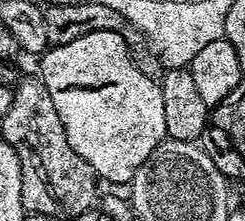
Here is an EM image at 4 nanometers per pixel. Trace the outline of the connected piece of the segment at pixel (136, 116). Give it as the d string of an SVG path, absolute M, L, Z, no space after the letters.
M97 31L95 35L75 37L75 41L67 41L67 45L50 46L40 56L39 63L41 84L47 93L51 93L51 101L55 101L55 113L59 113L59 121L63 121L71 149L75 149L75 153L79 153L104 182L106 179L109 183L128 184L139 165L143 165L166 138L160 82L139 66L119 33L110 31Z

